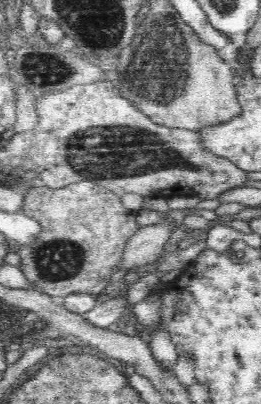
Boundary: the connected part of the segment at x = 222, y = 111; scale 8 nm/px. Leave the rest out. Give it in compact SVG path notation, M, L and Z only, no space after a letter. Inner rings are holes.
M176 16L176 26L180 28L184 42L188 46L188 68L186 82L182 84L182 96L174 98L168 104L138 104L146 116L156 124L166 125L168 128L182 128L191 131L208 130L209 127L220 126L229 120L240 118L242 107L237 100L235 68L228 61L220 58L213 46L208 46L199 39L193 28L190 28L182 18Z

